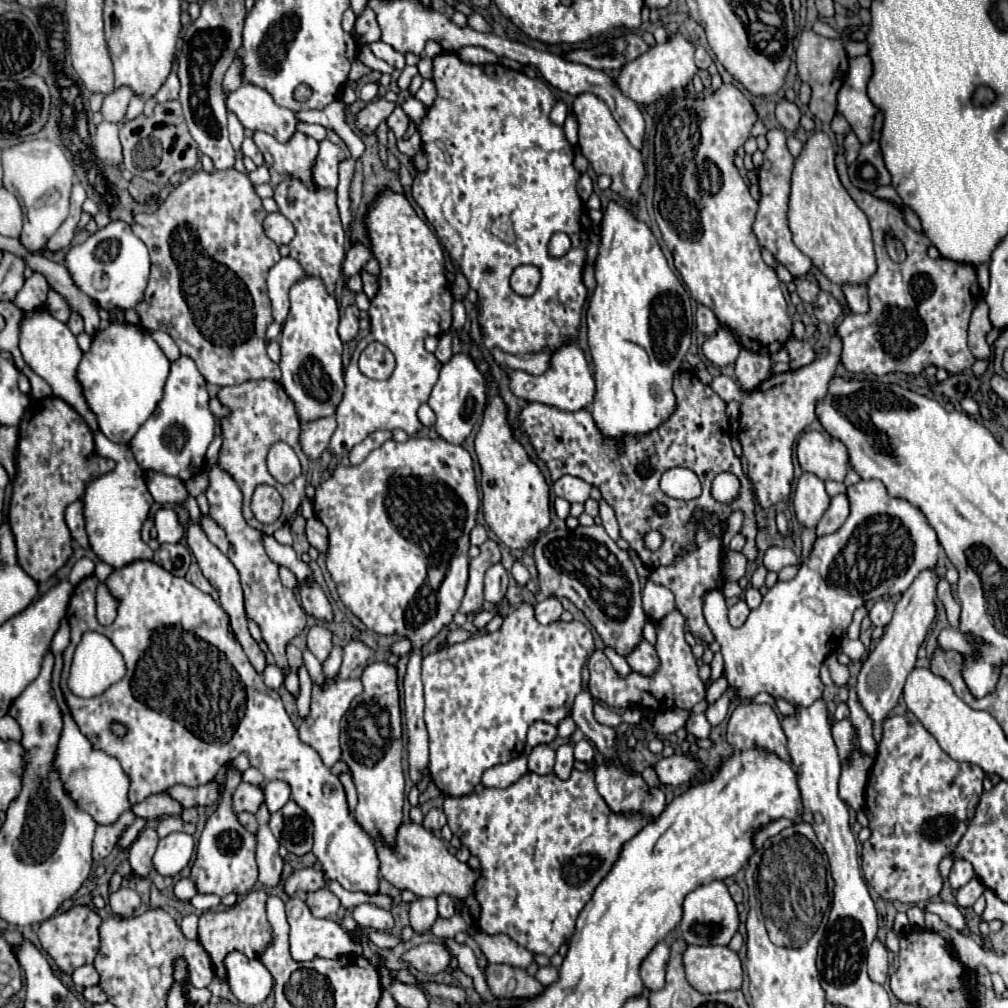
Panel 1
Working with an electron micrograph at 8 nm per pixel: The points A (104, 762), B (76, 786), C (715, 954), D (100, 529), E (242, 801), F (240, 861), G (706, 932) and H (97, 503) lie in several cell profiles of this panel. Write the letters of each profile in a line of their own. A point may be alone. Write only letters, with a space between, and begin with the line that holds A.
A B
C
D H
E
F
G

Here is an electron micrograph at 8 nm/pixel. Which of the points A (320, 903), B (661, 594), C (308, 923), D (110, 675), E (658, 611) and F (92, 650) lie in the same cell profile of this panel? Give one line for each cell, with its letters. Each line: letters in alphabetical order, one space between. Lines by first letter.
A
B E
C
D F

